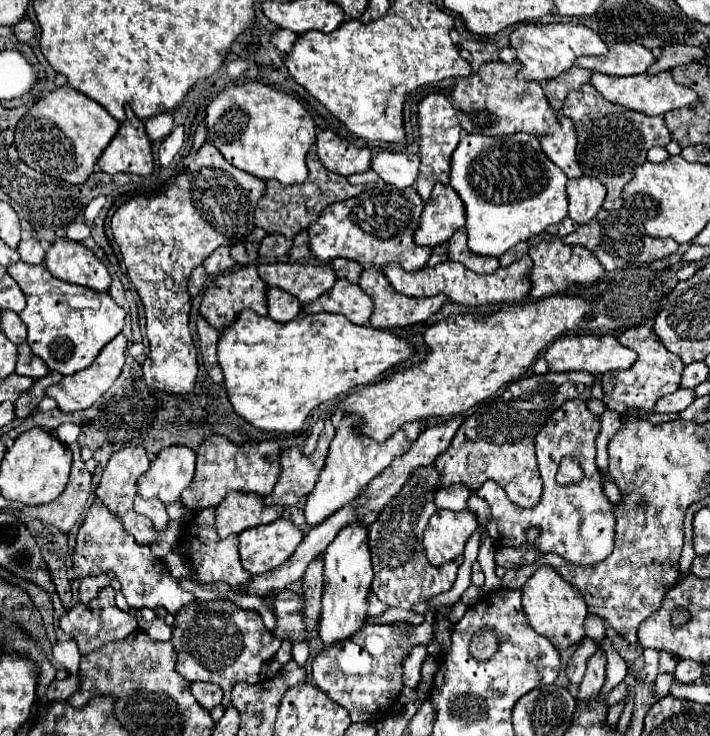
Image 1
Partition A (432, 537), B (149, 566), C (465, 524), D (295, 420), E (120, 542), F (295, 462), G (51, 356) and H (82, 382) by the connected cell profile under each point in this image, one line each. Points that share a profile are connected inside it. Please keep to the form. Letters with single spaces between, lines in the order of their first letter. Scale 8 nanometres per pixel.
A C
B E
D
F
G
H

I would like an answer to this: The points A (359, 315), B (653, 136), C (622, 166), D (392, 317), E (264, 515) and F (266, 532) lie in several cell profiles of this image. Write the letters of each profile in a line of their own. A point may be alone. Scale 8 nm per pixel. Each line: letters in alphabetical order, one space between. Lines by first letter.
A
B C
D
E
F

